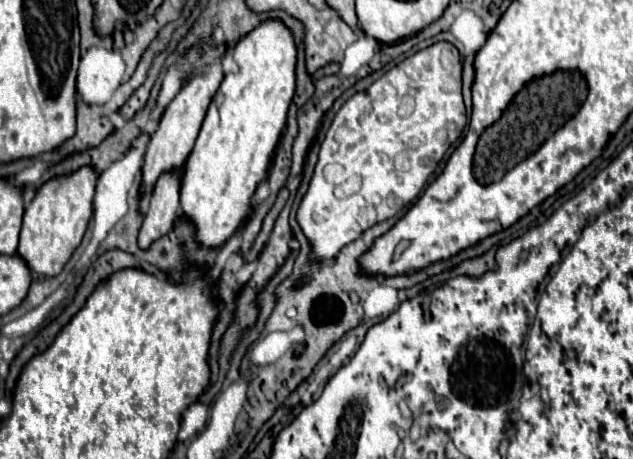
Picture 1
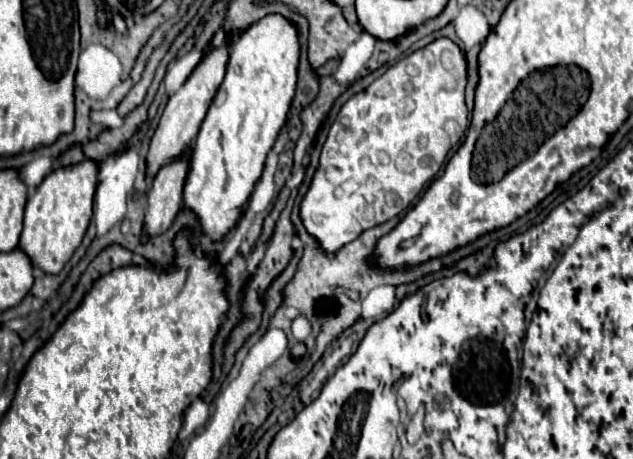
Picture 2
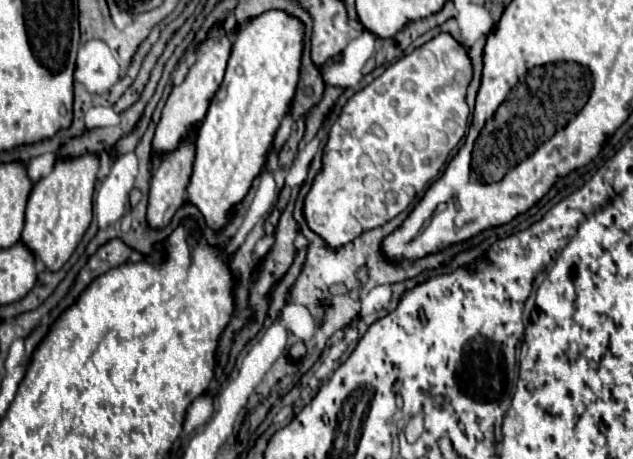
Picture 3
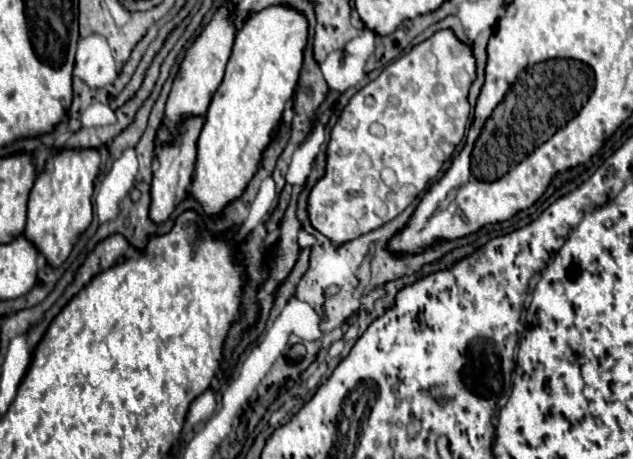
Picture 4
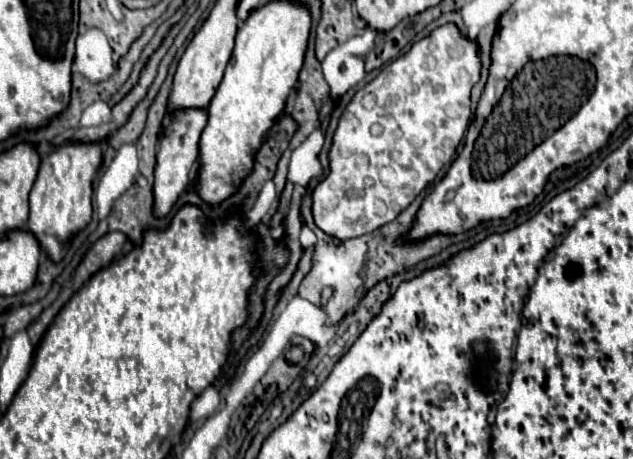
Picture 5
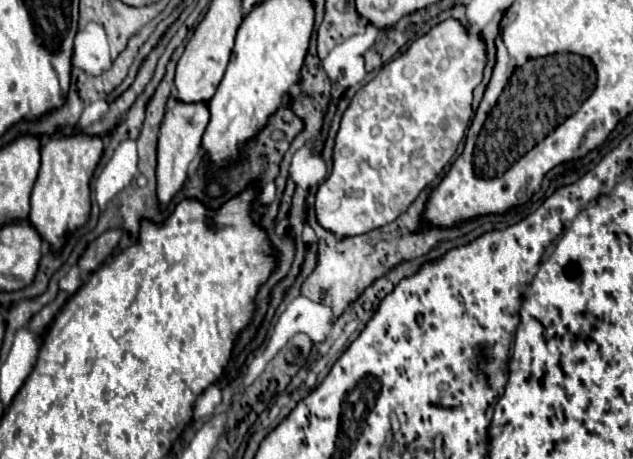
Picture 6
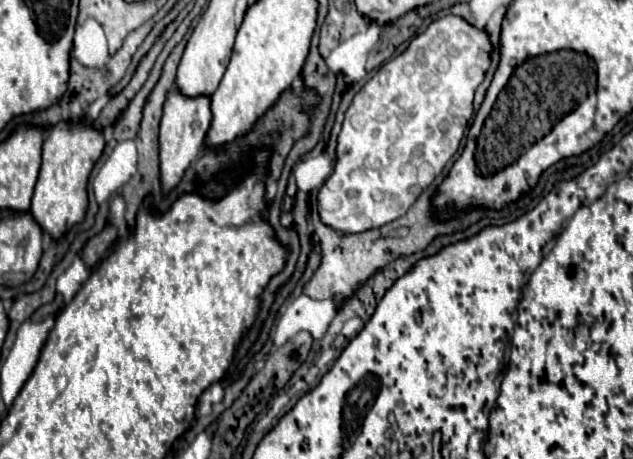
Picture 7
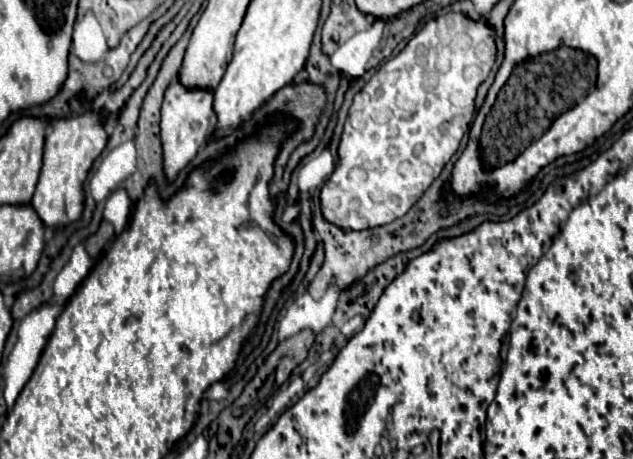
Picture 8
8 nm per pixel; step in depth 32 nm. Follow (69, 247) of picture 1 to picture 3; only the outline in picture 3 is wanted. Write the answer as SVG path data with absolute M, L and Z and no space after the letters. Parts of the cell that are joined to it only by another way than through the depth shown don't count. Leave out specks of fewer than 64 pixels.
M84 154L76 160L58 162L54 172L44 176L34 188L26 204L26 218L20 242L44 264L46 270L58 272L76 246L80 244L92 220L92 194L98 174L98 156Z

